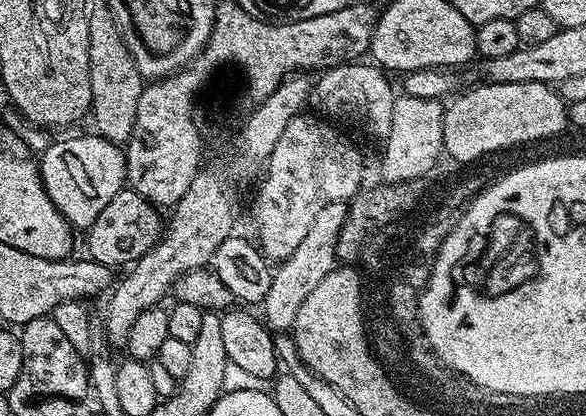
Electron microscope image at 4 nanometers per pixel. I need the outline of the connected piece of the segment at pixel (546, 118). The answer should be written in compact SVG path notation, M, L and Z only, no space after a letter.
M544 81L496 83L495 85L478 83L475 89L470 89L467 93L460 93L449 102L451 105L445 106L442 114L442 126L444 127L442 148L458 161L474 161L477 157L484 156L485 153L506 149L509 145L522 145L525 141L542 141L545 137L556 136L562 128L567 128L568 125L567 102L562 100L557 88L551 87Z

